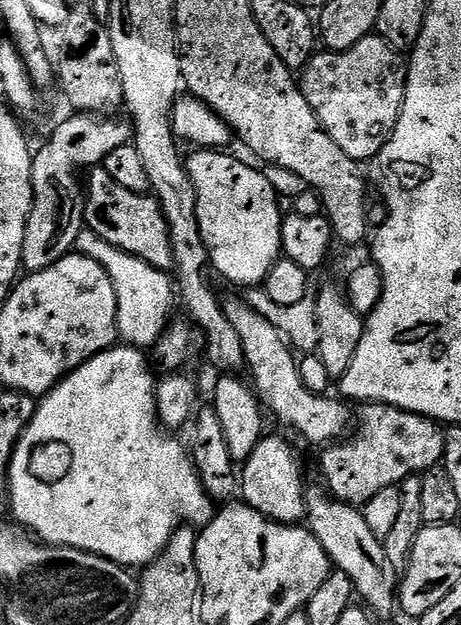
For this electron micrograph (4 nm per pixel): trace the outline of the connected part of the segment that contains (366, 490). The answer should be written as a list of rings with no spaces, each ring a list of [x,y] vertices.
[[[369,402],[355,411],[354,429],[351,433],[335,444],[323,447],[321,454],[324,455],[320,458],[320,470],[324,473],[323,485],[327,493],[339,502],[362,508],[375,494],[382,492],[382,488],[399,486],[406,479],[415,478],[425,470],[441,465],[444,460],[444,430],[421,414],[399,410],[396,406],[387,406],[381,402]]]

